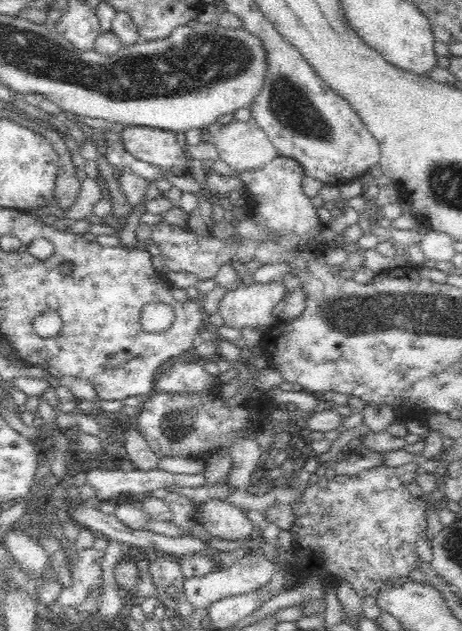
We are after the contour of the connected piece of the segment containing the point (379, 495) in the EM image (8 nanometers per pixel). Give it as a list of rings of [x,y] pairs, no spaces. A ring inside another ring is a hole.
[[[414,462],[404,463],[400,467],[376,466],[360,472],[358,476],[322,477],[316,484],[308,483],[299,498],[292,504],[294,522],[289,531],[292,535],[291,550],[297,561],[287,564],[297,578],[308,580],[317,576],[321,586],[326,582],[347,582],[360,598],[376,596],[384,582],[400,582],[409,578],[411,570],[418,568],[419,556],[416,542],[426,533],[426,501],[416,499],[408,492],[408,485],[416,480],[418,472]]]

